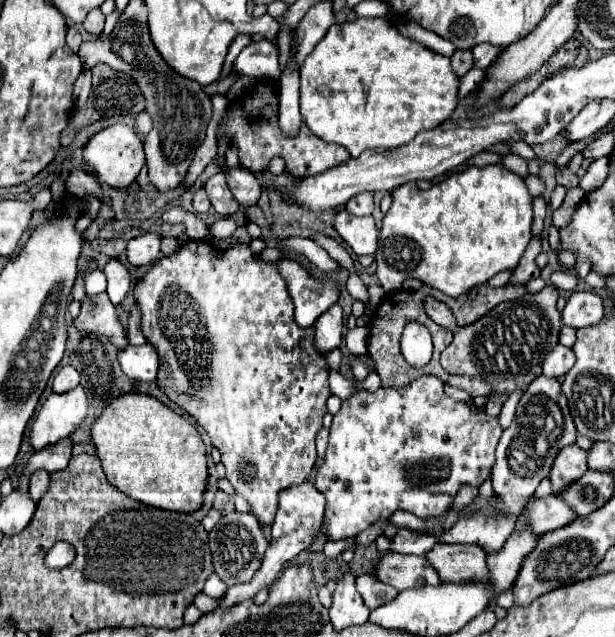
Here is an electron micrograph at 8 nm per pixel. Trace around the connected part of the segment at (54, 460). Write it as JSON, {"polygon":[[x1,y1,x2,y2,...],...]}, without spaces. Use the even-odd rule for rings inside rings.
{"polygon":[[64,438,58,444,54,444,50,448,44,448,42,452,32,454,30,462,26,464,24,476,20,478,18,490,20,492,28,490,28,478,30,478,30,474,34,470,48,470,48,472,60,472,60,470,64,470,68,466,70,458,72,458,72,448,74,448,74,440,72,438]]}

